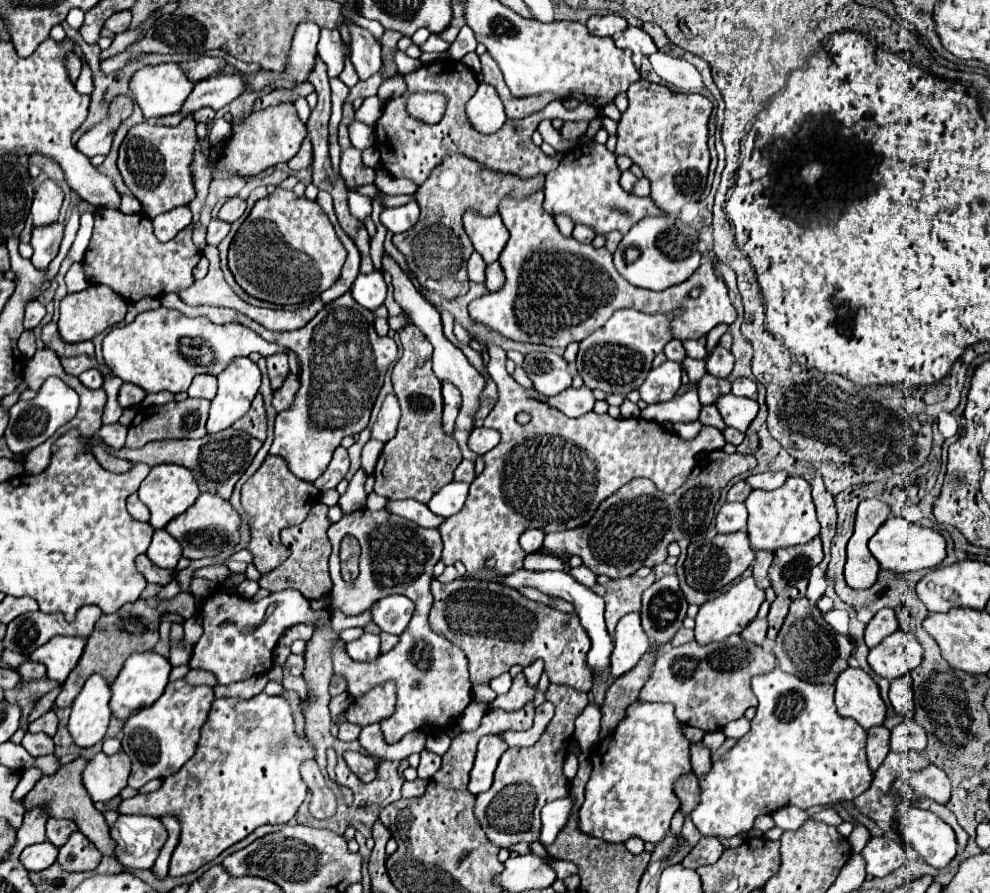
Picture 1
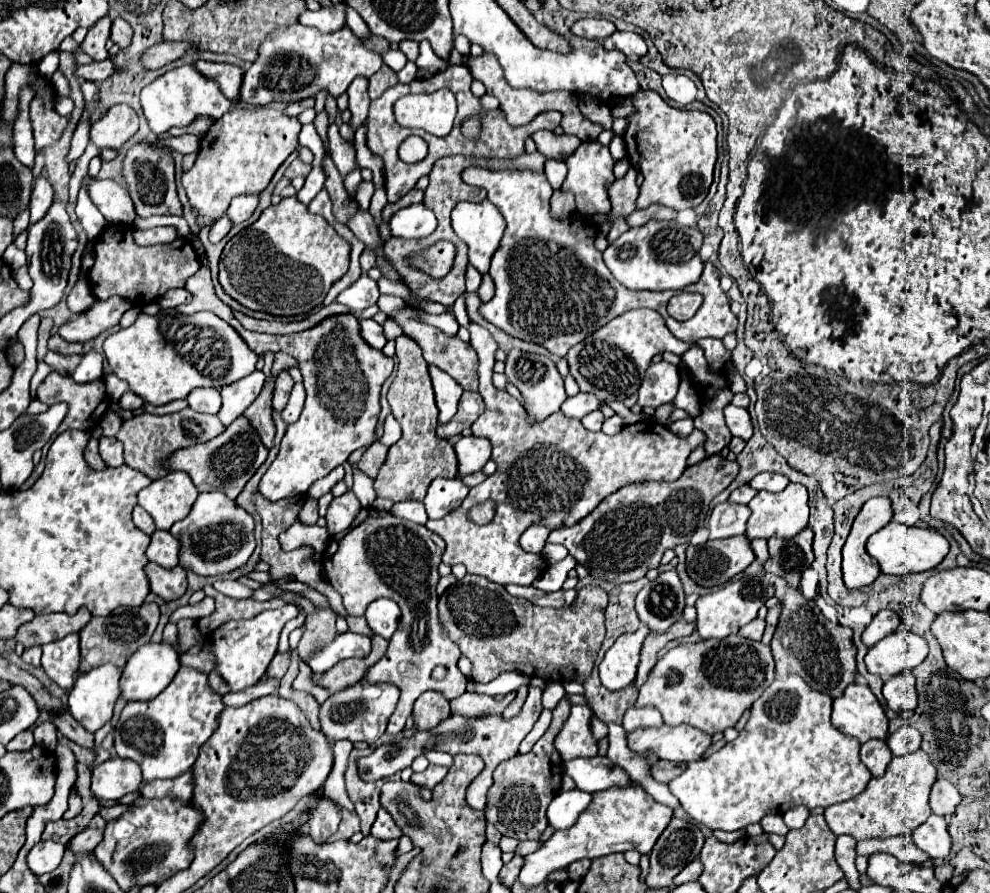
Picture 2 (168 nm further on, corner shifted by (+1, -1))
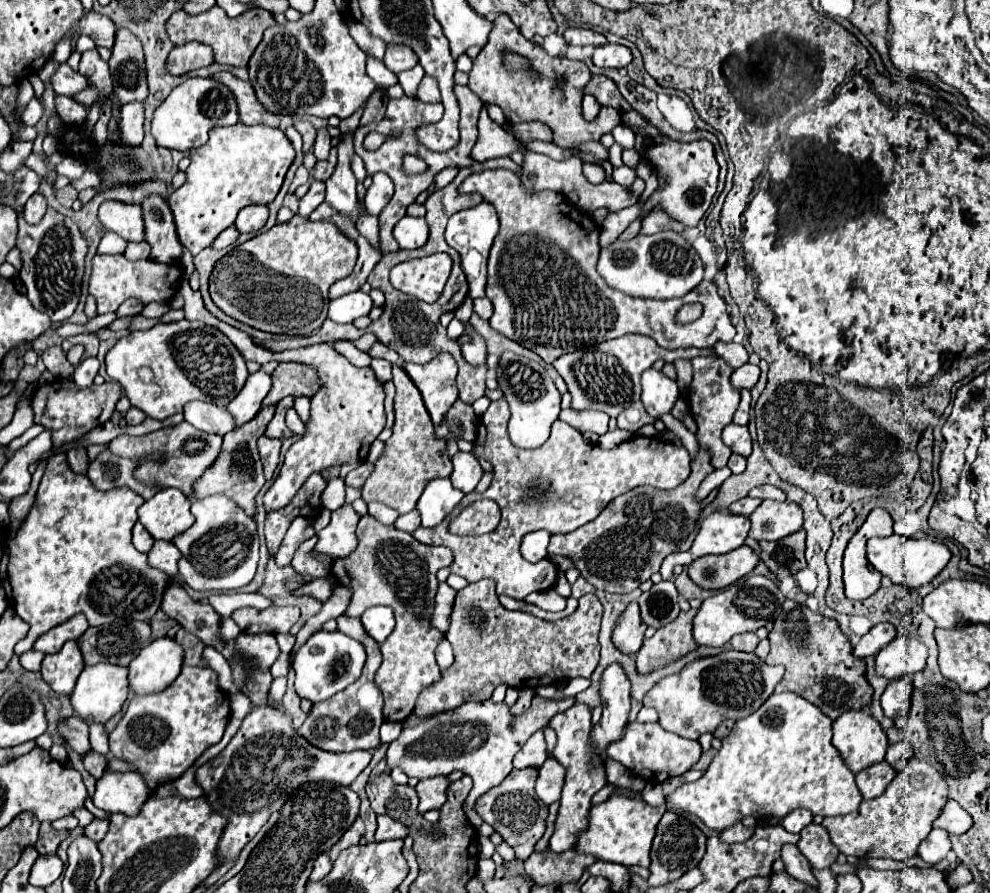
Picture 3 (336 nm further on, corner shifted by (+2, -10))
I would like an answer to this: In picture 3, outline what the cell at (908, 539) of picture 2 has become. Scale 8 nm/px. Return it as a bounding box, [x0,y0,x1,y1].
[868,534,950,588]

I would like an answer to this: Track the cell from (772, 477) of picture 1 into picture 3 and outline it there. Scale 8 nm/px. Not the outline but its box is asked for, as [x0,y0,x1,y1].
[750,484,786,502]

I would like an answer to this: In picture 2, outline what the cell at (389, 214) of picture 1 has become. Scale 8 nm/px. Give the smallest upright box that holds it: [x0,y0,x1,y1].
[389,203,437,239]

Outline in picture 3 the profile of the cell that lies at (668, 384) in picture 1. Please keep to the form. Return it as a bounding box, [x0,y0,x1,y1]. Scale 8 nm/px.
[642,368,678,416]

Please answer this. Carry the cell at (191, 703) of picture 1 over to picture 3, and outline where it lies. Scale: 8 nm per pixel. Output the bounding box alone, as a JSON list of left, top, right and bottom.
[110,666,230,788]

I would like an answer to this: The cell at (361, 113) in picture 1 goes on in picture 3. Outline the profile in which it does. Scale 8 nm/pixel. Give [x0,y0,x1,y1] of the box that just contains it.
[364,172,394,216]

